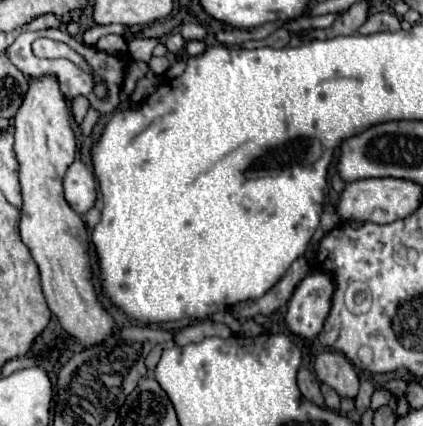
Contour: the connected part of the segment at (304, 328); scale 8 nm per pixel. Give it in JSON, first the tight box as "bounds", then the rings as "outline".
{"bounds":[286,272,332,338],"outline":[[[320,272],[308,274],[298,284],[288,302],[286,312],[288,330],[300,338],[318,336],[328,316],[330,298],[332,298],[332,280],[328,280],[328,276],[320,276]]]}

